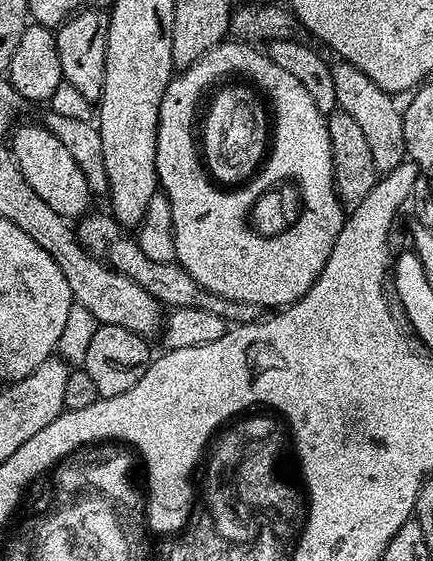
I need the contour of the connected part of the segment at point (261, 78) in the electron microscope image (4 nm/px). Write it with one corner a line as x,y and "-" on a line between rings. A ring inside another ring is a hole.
227,39
222,45
215,45
208,53
201,55
201,59
186,66
180,72
183,73
180,77
179,74
172,76
161,99
159,112
157,175
159,189
169,199
169,207
173,211
175,261
210,293
241,303
253,303
260,307
266,305
286,307
302,299
318,279
319,272
325,267
333,251
333,243
337,243
337,235
343,229
345,210
335,193
335,172
326,116
319,110
317,103
313,103
309,91
301,87
295,76
277,67
277,63
273,63
273,59
267,56
266,52
259,50
258,53
255,49
258,48
254,44
-
227,69
235,70
239,79
250,82
269,102
269,109
273,114
273,140
270,142
269,152
261,168
246,182
245,187
235,187
235,197
219,197
215,189
207,189
207,181
203,181
203,173
199,173
199,165
195,165
195,149
191,149
191,140
197,136
197,116
191,112
191,109
195,109
195,97
203,93
203,85
215,81
219,73
227,73
-
278,177
299,177
299,181
303,181
307,196
307,213
303,213
303,221
299,221
299,225
295,225
295,229
291,229
287,237
283,237
280,241
259,241
259,237
251,237
251,233
243,229
243,209
251,205
249,200
251,193
259,193
263,185
271,185
271,181
277,180

